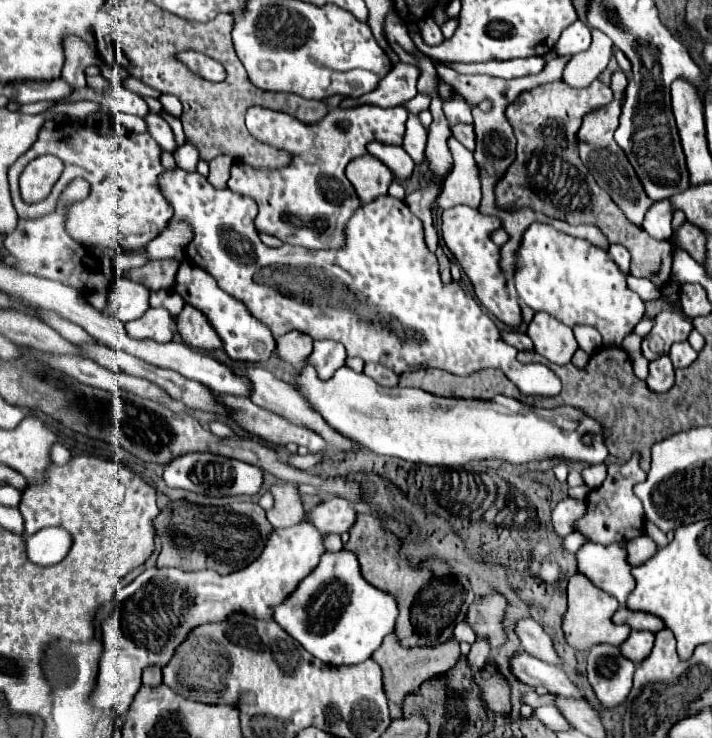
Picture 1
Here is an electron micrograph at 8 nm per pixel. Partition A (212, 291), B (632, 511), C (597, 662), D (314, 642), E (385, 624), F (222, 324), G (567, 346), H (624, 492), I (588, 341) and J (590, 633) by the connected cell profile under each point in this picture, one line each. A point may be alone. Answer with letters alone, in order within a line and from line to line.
A F
B H
C
D E
G
I
J

